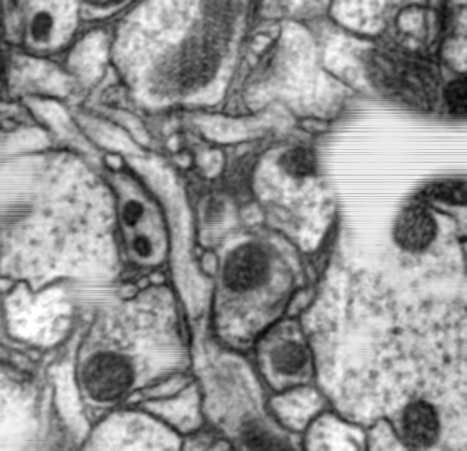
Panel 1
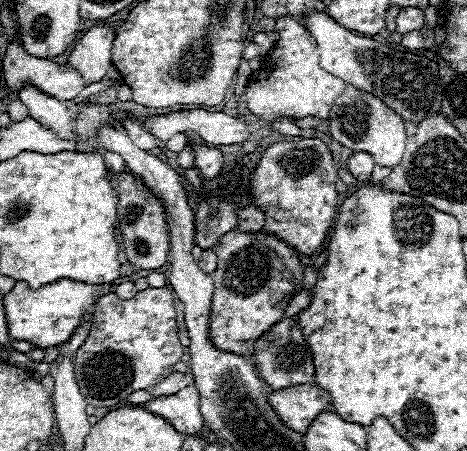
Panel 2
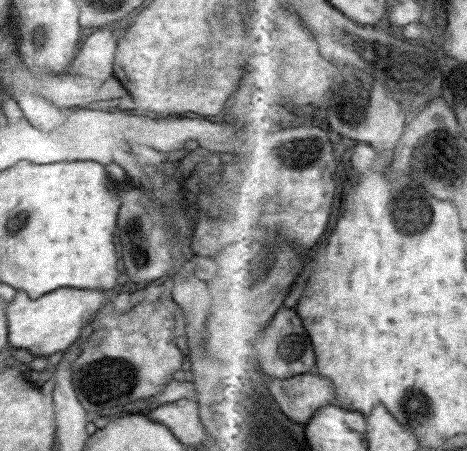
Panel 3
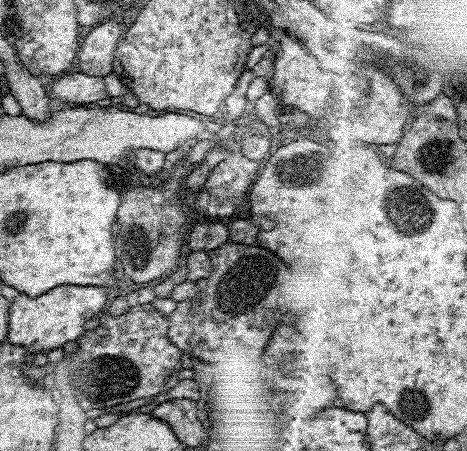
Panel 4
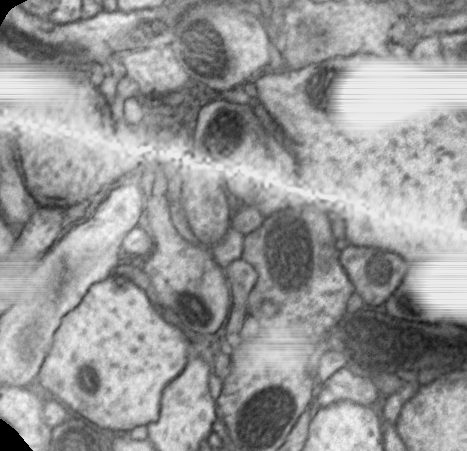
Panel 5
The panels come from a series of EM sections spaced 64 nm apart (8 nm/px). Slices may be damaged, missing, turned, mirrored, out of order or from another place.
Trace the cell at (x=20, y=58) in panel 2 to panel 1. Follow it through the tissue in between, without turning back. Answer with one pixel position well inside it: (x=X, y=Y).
(x=32, y=76)

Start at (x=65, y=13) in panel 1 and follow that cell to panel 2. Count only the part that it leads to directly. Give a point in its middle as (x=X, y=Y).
(x=48, y=8)

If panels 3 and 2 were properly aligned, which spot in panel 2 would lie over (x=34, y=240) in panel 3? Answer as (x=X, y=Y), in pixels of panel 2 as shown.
(x=34, y=231)

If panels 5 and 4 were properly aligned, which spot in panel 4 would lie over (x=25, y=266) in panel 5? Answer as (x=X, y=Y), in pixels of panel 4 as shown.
(x=59, y=98)

